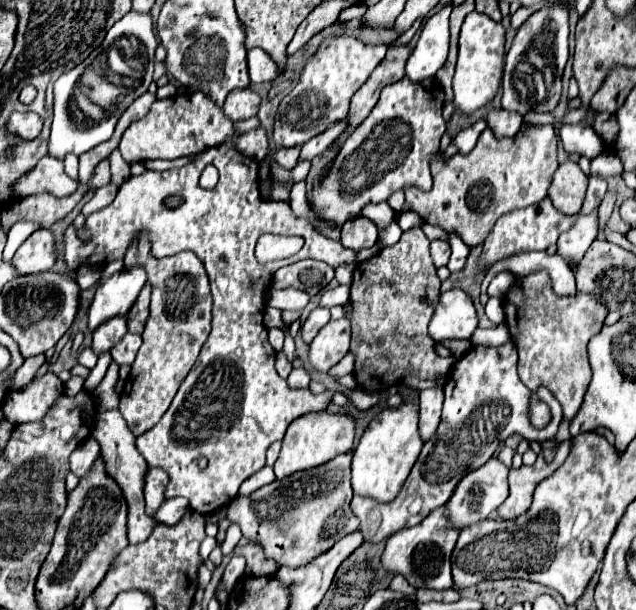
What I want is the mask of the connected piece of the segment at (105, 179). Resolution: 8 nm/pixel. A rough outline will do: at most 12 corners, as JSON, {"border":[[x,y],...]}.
{"border":[[108,159],[100,161],[94,171],[92,187],[110,183]]}

